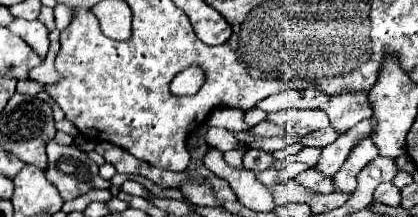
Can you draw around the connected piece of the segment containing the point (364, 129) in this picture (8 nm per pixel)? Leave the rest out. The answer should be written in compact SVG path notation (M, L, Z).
M364 119L346 133L342 133L334 143L322 149L322 157L315 166L325 177L333 177L341 168L358 139L372 137L372 119Z

